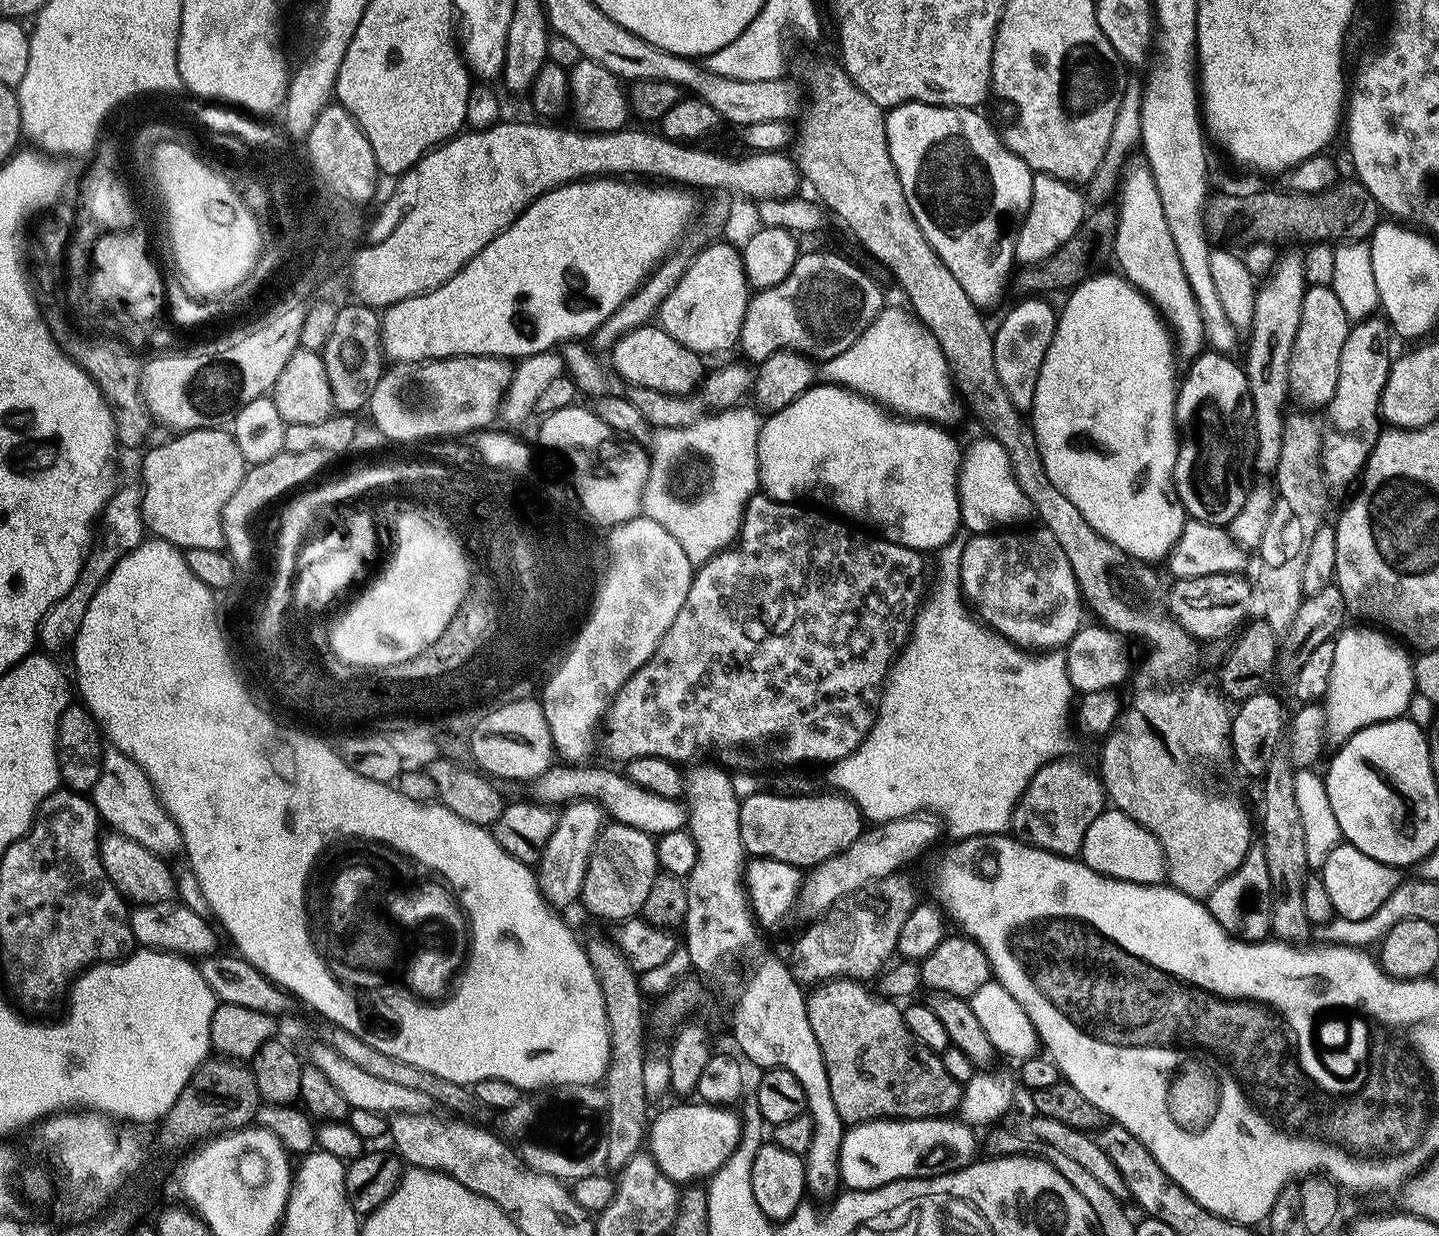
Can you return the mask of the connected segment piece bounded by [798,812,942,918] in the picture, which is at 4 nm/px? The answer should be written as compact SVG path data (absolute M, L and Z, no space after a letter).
M914 812L897 820L887 820L864 830L860 837L841 852L826 858L803 877L798 897L798 912L808 918L819 918L830 910L838 898L846 898L887 876L895 876L907 860L916 859L936 839L942 836L942 821L935 812Z

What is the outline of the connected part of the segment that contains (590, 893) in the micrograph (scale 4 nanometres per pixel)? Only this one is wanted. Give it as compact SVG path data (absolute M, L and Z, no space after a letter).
M615 822L605 823L600 830L584 879L582 904L604 920L619 922L639 917L644 911L650 886L658 875L660 863L656 857L656 840L634 826Z

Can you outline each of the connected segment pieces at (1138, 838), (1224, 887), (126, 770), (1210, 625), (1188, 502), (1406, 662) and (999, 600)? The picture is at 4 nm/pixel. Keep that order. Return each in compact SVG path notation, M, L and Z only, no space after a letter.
M1105 807L1104 811L1090 822L1090 830L1086 830L1086 838L1082 838L1079 859L1090 870L1115 880L1125 880L1135 884L1159 884L1165 879L1164 851L1158 846L1158 838L1150 834L1134 818L1122 814L1116 808Z
M1253 846L1246 854L1242 866L1234 870L1206 897L1208 912L1236 940L1259 942L1269 939L1272 927L1272 883L1270 870L1266 870L1266 854L1263 847Z
M116 754L113 760L111 757L107 761L104 772L91 790L90 799L102 813L103 819L112 823L111 827L115 831L146 846L146 850L172 858L176 851L179 853L183 849L184 839L176 819L161 803L150 778L127 756Z
M1212 570L1207 574L1185 575L1188 577L1174 581L1172 588L1170 584L1166 592L1168 610L1189 636L1200 642L1220 640L1223 636L1231 637L1245 623L1244 615L1254 604L1254 588L1235 574L1232 570Z
M1205 350L1195 357L1188 377L1183 377L1176 394L1176 414L1183 418L1182 428L1188 432L1200 432L1193 442L1196 453L1192 456L1193 468L1188 472L1188 484L1181 483L1178 488L1180 500L1184 503L1185 513L1193 520L1227 526L1247 500L1248 491L1254 476L1254 460L1257 450L1257 432L1253 419L1253 407L1246 402L1248 376L1239 363L1232 361L1231 355Z
M1345 627L1334 640L1334 670L1330 670L1328 691L1322 700L1324 731L1332 746L1346 743L1366 726L1403 717L1416 692L1409 649L1375 627L1356 627L1360 628Z
M1037 526L1037 528L1032 528L1029 532L1012 532L1016 530L993 530L990 532L981 532L979 534L972 534L964 540L964 549L962 550L962 562L960 563L960 588L964 592L964 599L968 601L973 613L983 623L987 624L989 628L993 628L996 633L1000 636L1005 636L1012 644L1017 644L1019 648L1023 648L1025 650L1060 650L1063 649L1065 646L1068 645L1069 642L1074 638L1074 634L1076 631L1085 623L1084 620L1084 612L1086 616L1086 608L1085 605L1082 603L1082 597L1080 595L1080 587L1078 586L1078 582L1074 578L1074 570L1070 570L1070 561L1066 558L1066 553L1062 550L1061 546L1058 544L1058 539L1054 538L1054 534L1050 532L1048 528L1043 526Z

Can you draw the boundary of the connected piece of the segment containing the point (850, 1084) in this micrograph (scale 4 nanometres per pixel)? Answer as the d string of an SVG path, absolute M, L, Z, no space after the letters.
M825 980L813 987L807 993L808 1018L810 1030L814 1032L814 1038L822 1050L822 1058L826 1062L826 1074L830 1078L830 1094L834 1094L834 1106L838 1106L838 1114L843 1118L845 1125L864 1124L867 1120L929 1120L931 1116L951 1117L959 1109L960 1097L962 1095L961 1081L950 1078L946 1074L946 1066L943 1059L937 1053L928 1049L925 1044L918 1044L910 1034L904 1022L903 1011L889 999L881 998L874 994L873 989L867 983L858 980Z

